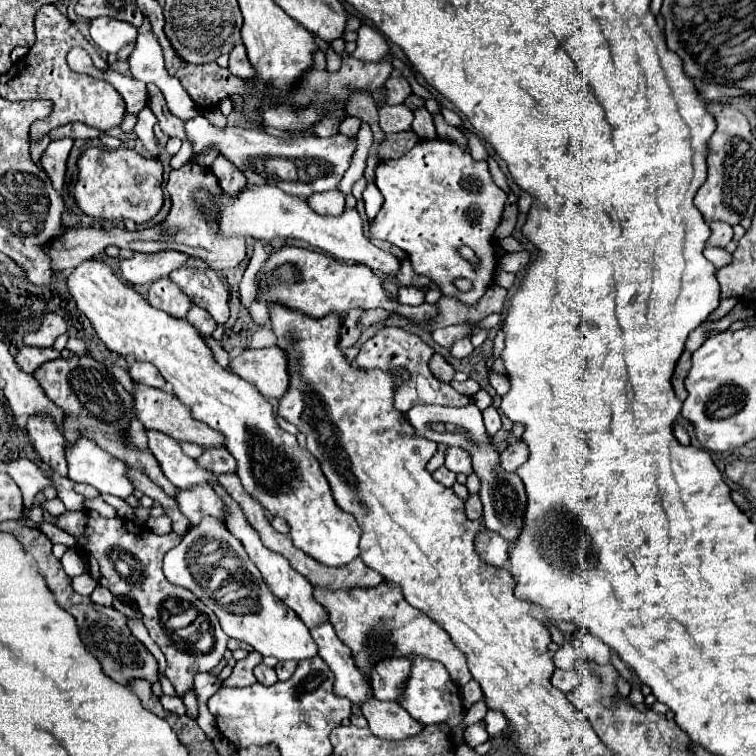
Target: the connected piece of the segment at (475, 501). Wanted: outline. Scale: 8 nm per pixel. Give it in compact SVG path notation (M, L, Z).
M470 495L470 499L466 501L466 517L470 517L470 519L482 517L482 501L476 495Z

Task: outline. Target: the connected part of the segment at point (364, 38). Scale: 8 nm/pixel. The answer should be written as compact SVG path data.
M362 25L357 31L358 41L356 41L356 51L352 53L356 59L362 61L380 61L380 57L384 57L384 53L390 53L384 37L374 31L368 25Z

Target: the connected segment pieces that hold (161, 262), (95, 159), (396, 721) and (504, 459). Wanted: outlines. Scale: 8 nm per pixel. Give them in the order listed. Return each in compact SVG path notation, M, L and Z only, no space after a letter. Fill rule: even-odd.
M174 251L134 253L132 257L120 261L120 273L122 273L122 279L134 285L144 285L160 277L166 277L176 269L182 269L186 261L188 257L184 253L174 253Z
M90 147L78 161L78 185L74 187L78 207L96 219L132 219L136 225L148 223L164 205L162 193L162 163L144 159L134 149L98 149Z
M370 697L362 703L362 715L368 719L368 727L382 739L406 739L422 731L422 725L410 717L410 713L398 703L378 701Z
M524 441L512 443L508 445L502 453L500 453L500 465L504 471L508 473L516 473L520 465L524 465L528 461L528 445Z

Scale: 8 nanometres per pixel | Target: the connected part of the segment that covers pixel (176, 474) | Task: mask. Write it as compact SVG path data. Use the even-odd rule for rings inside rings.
M146 429L146 437L148 437L148 447L156 457L156 461L160 463L162 473L176 487L188 489L196 483L216 481L216 477L210 471L200 469L192 457L184 455L180 443L174 441L172 437L154 429Z

